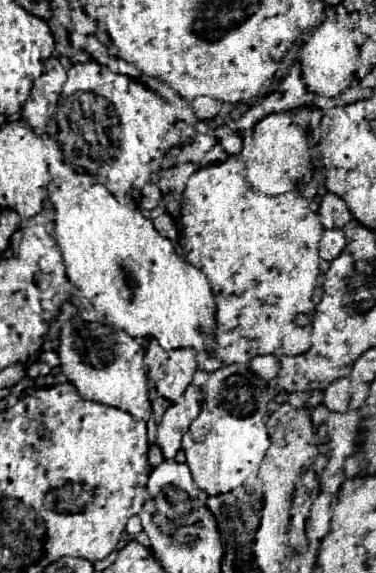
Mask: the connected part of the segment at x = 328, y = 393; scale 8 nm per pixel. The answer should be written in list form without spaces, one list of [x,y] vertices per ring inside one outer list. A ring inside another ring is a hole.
[[[339,378],[325,388],[325,406],[331,412],[345,412],[351,396],[351,380]]]

